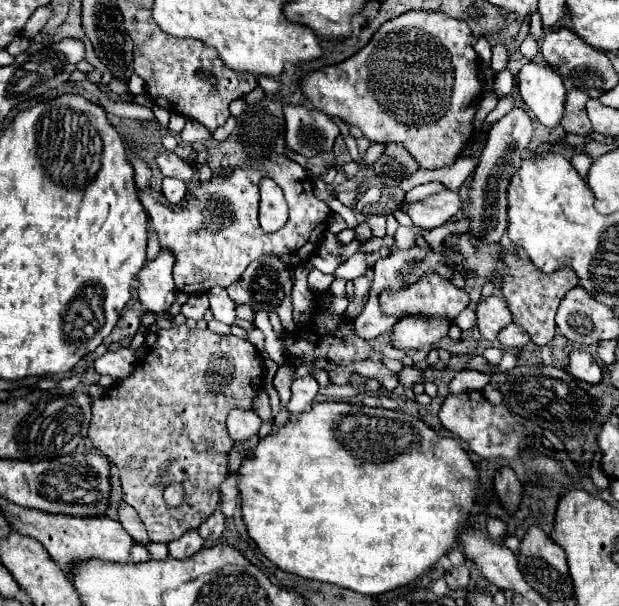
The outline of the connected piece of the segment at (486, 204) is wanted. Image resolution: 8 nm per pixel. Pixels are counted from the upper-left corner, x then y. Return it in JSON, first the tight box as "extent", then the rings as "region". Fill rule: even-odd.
{"extent":[463,106,533,242],"region":[[[515,106],[509,114],[505,114],[501,120],[497,120],[487,136],[487,144],[483,148],[483,154],[479,158],[479,164],[475,168],[475,176],[469,182],[469,196],[467,206],[463,208],[465,216],[473,218],[473,226],[469,232],[475,232],[475,236],[483,236],[483,240],[499,242],[501,236],[507,230],[507,188],[513,174],[521,168],[521,162],[527,158],[527,146],[533,138],[533,120],[527,114],[527,110]]]}

